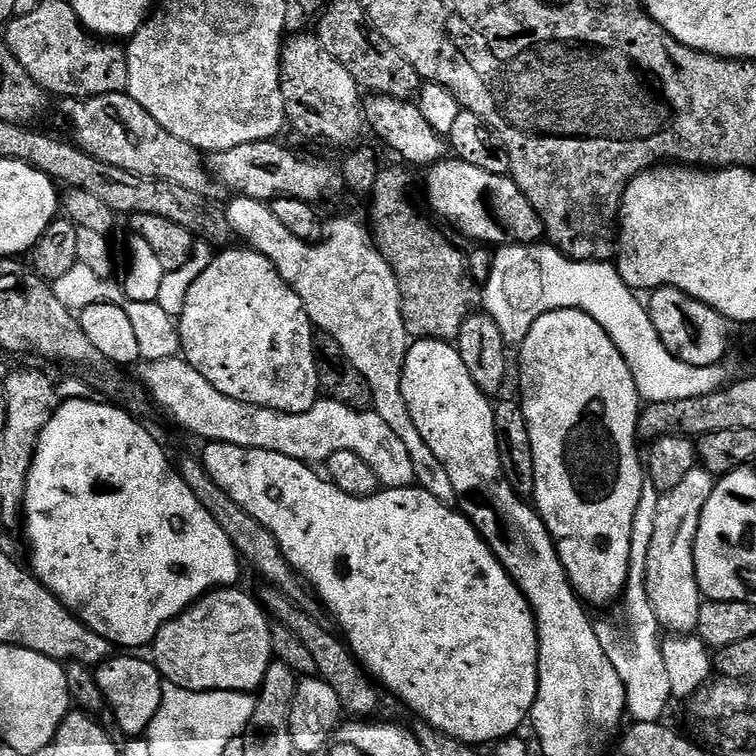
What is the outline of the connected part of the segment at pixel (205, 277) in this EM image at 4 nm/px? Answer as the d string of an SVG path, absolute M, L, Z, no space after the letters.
M232 248L229 252L224 252L221 256L213 255L208 265L198 276L193 284L189 287L185 296L185 304L178 317L178 348L182 353L183 359L188 361L190 366L194 366L194 370L198 370L198 374L202 374L202 378L206 378L206 382L210 382L210 386L214 386L214 390L218 390L226 398L234 398L238 402L246 402L254 406L262 406L269 408L275 412L305 412L310 410L318 399L318 388L315 383L312 384L308 379L313 379L314 372L307 368L300 361L300 352L296 349L296 339L299 336L308 336L314 332L313 325L310 323L307 314L304 312L302 302L291 288L285 284L284 279L277 274L272 263L264 257L261 252L251 250L243 250Z

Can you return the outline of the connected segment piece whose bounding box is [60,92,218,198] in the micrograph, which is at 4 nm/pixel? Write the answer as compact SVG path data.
M126 92L93 96L91 100L68 98L61 104L64 105L60 112L68 119L76 135L75 143L86 154L98 158L98 162L118 166L118 170L133 172L135 176L144 176L147 180L161 180L182 186L182 190L190 190L205 198L212 198L218 191L218 185L212 179L201 151L182 142L182 138L174 138L162 126L158 126L158 122Z

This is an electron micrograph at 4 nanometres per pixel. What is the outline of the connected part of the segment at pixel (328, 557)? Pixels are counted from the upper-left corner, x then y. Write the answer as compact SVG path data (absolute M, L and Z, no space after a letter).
M205 443L202 463L210 479L221 488L238 507L250 518L262 525L276 542L293 573L314 593L317 601L330 615L336 619L339 635L356 664L381 689L385 688L392 696L397 696L416 716L421 716L427 727L451 736L462 744L469 746L491 745L525 727L532 711L535 691L530 690L534 684L534 676L530 669L536 663L536 624L532 611L524 601L519 589L509 579L504 568L496 561L496 556L488 549L488 542L478 531L477 525L467 515L459 516L455 507L443 504L434 498L425 488L409 486L407 488L384 488L377 490L373 496L351 496L338 486L334 486L323 475L315 476L313 469L294 458L286 458L286 454L274 454L270 450L254 450L233 444Z

